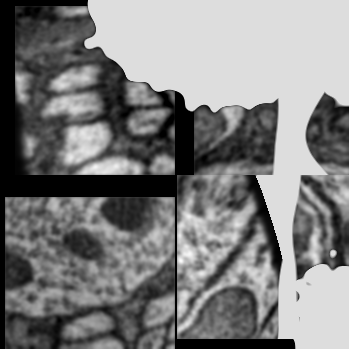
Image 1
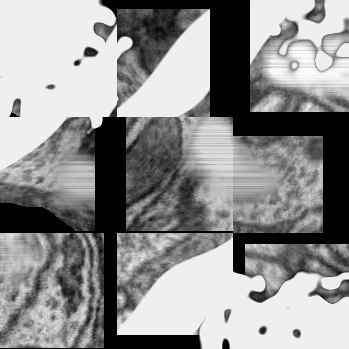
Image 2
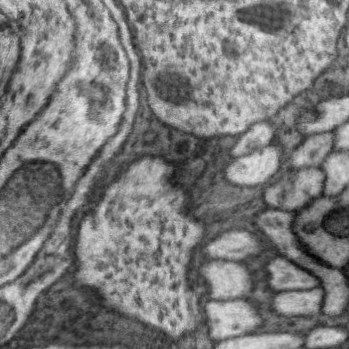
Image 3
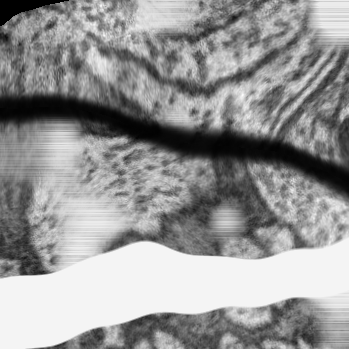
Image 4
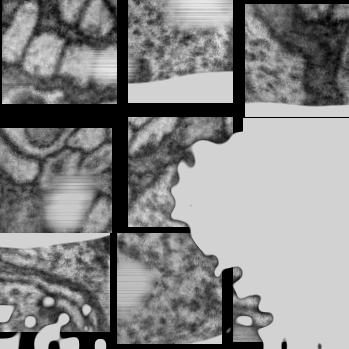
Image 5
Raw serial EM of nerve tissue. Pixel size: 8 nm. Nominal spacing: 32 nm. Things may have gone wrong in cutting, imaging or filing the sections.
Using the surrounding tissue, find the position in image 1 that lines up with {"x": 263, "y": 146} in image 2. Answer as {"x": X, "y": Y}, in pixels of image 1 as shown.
{"x": 28, "y": 240}

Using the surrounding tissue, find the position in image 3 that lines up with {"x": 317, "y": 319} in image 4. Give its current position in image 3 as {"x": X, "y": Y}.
{"x": 303, "y": 104}

